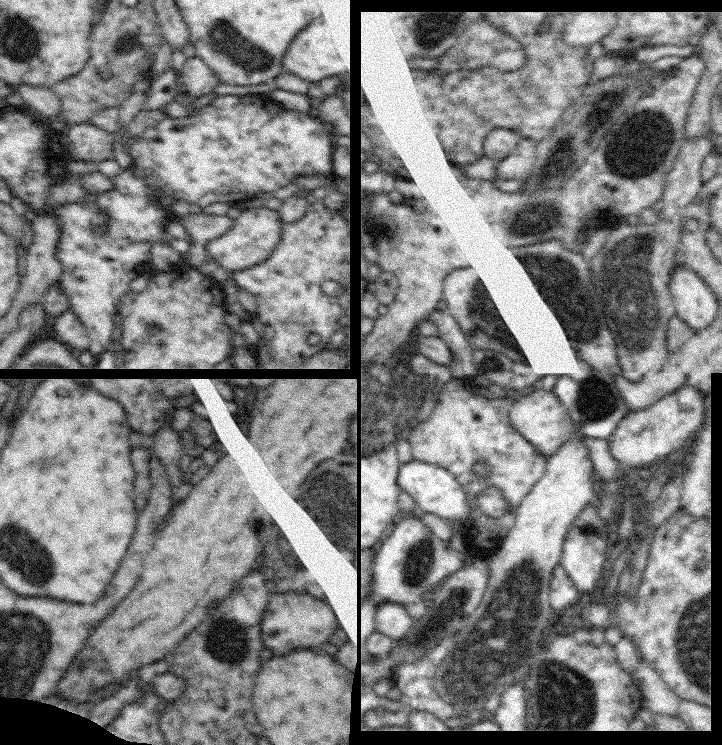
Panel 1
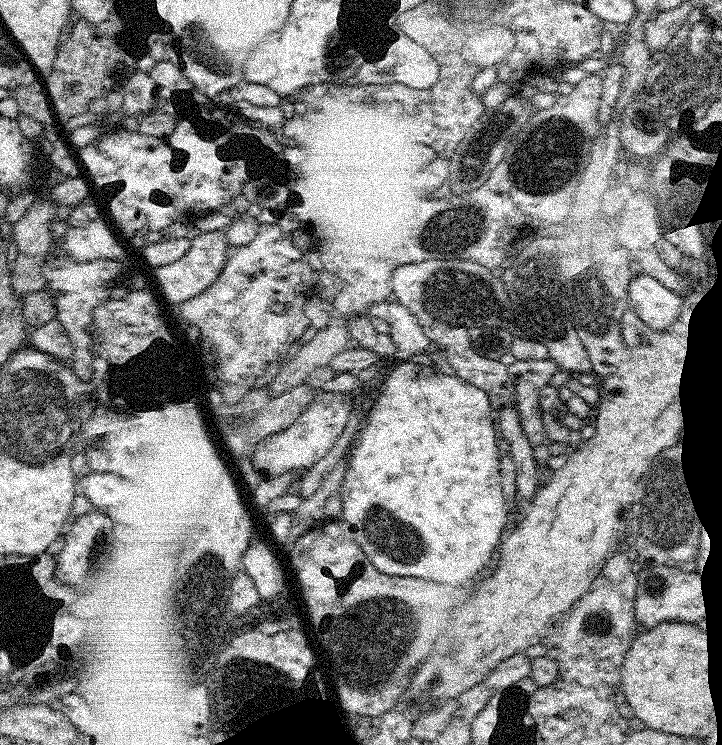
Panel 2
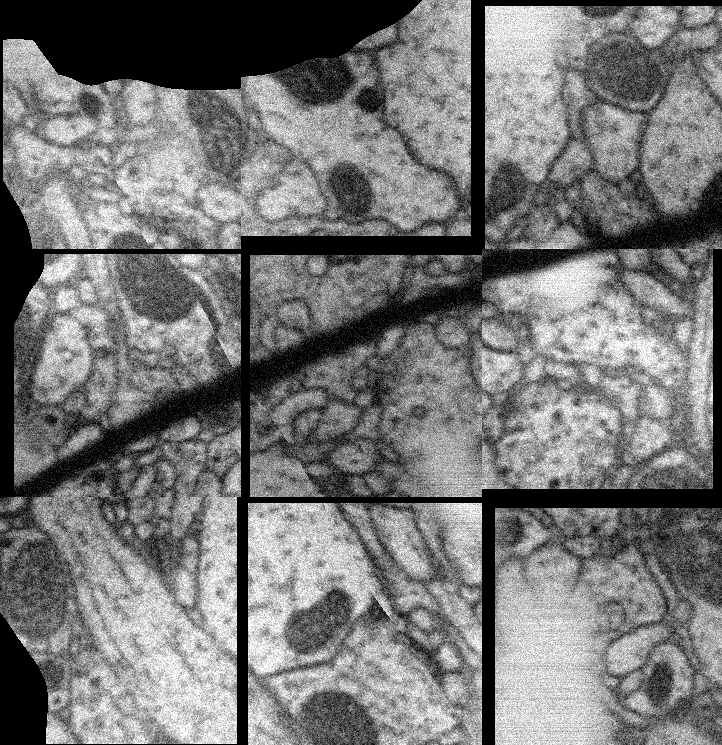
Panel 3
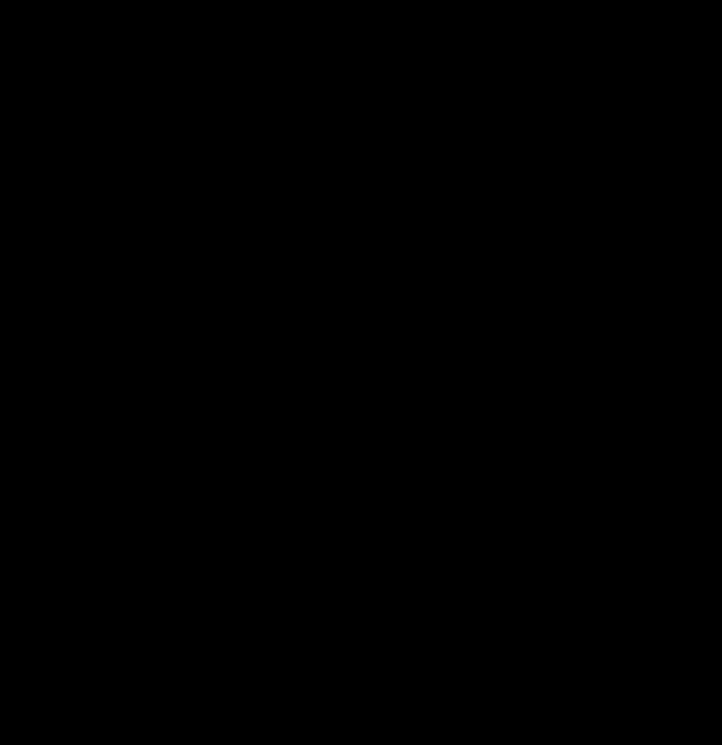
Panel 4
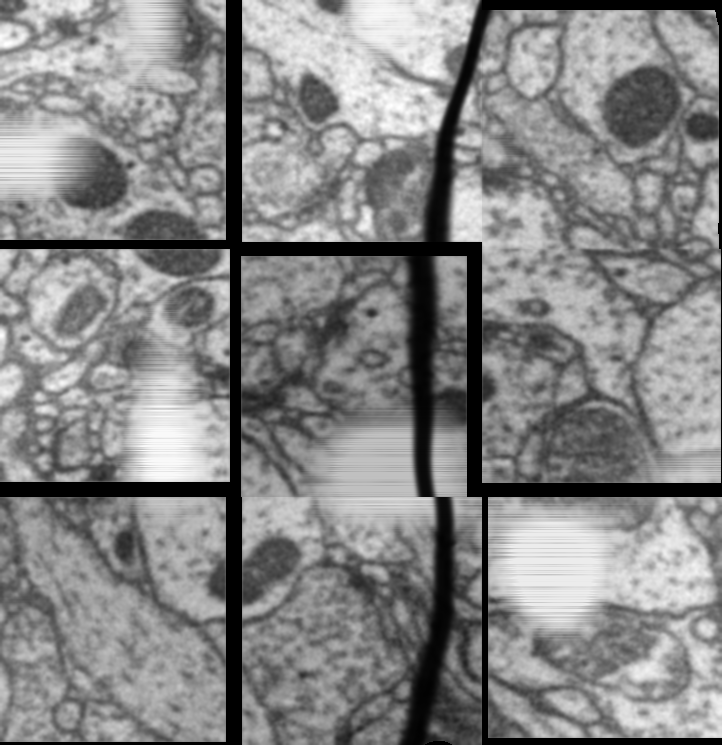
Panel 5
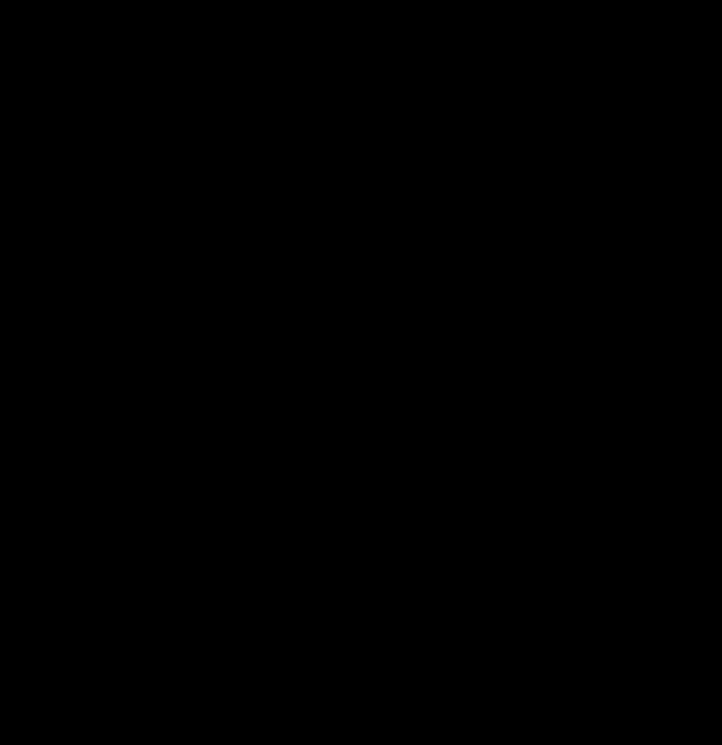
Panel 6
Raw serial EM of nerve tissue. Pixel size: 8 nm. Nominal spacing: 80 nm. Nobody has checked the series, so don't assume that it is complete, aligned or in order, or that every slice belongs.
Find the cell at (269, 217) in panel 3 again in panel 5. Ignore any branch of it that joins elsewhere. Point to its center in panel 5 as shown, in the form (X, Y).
(255, 81)

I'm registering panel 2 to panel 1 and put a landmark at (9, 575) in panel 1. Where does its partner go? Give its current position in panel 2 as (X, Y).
(376, 560)

